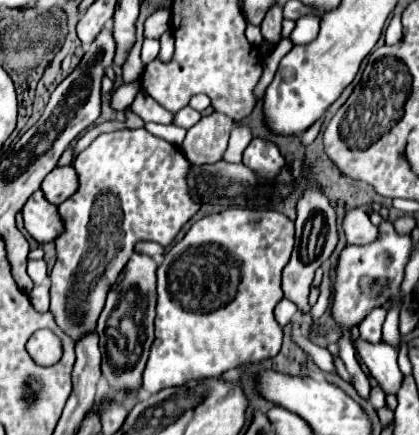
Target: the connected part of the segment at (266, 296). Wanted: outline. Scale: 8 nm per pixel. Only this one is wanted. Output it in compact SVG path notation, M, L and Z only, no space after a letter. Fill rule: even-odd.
M229 208L197 220L185 238L165 254L157 270L155 340L143 372L143 388L149 394L191 380L215 378L239 364L273 358L281 350L283 330L273 318L273 308L283 298L281 272L293 250L293 234L293 222L277 210Z

